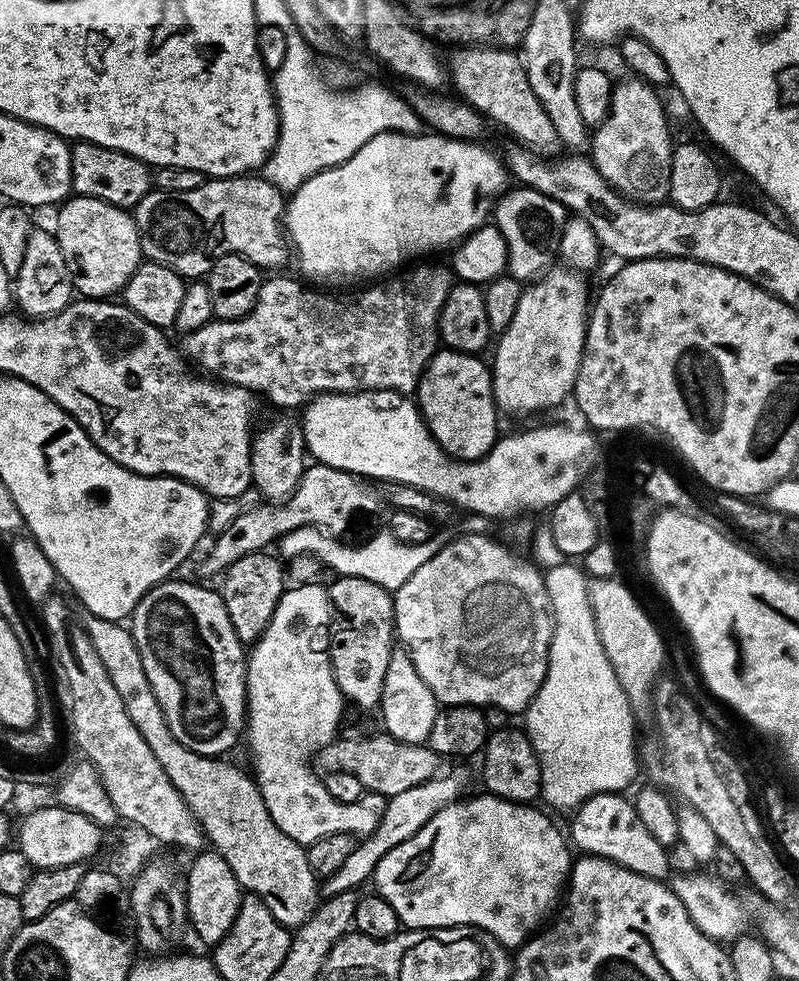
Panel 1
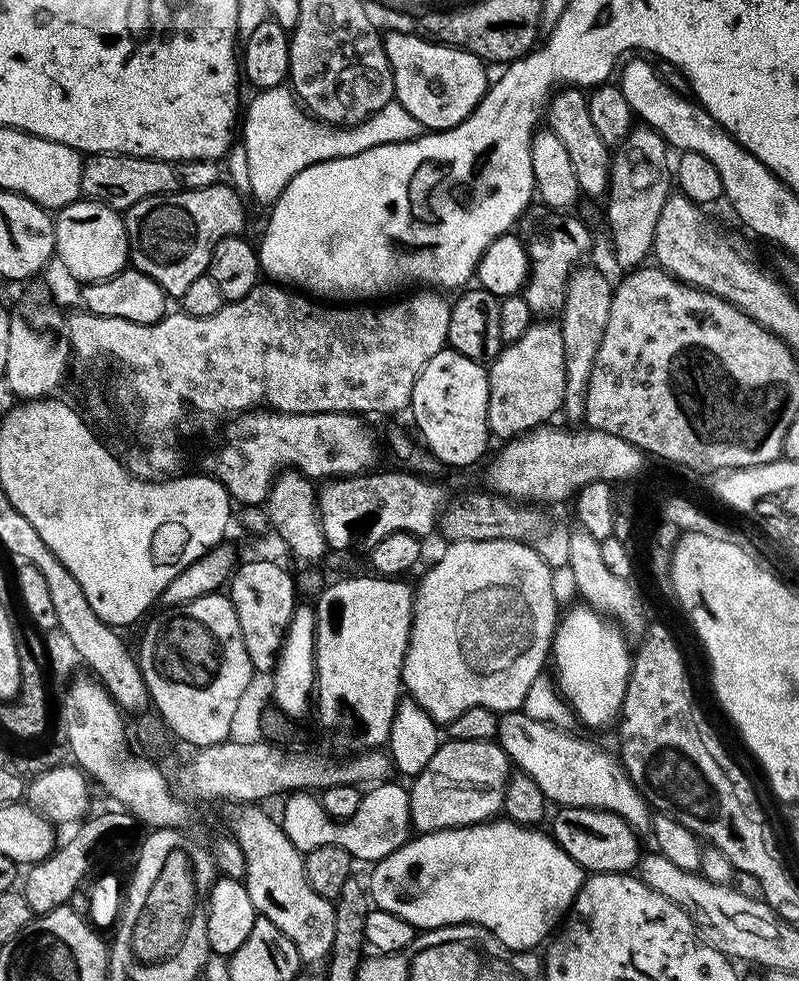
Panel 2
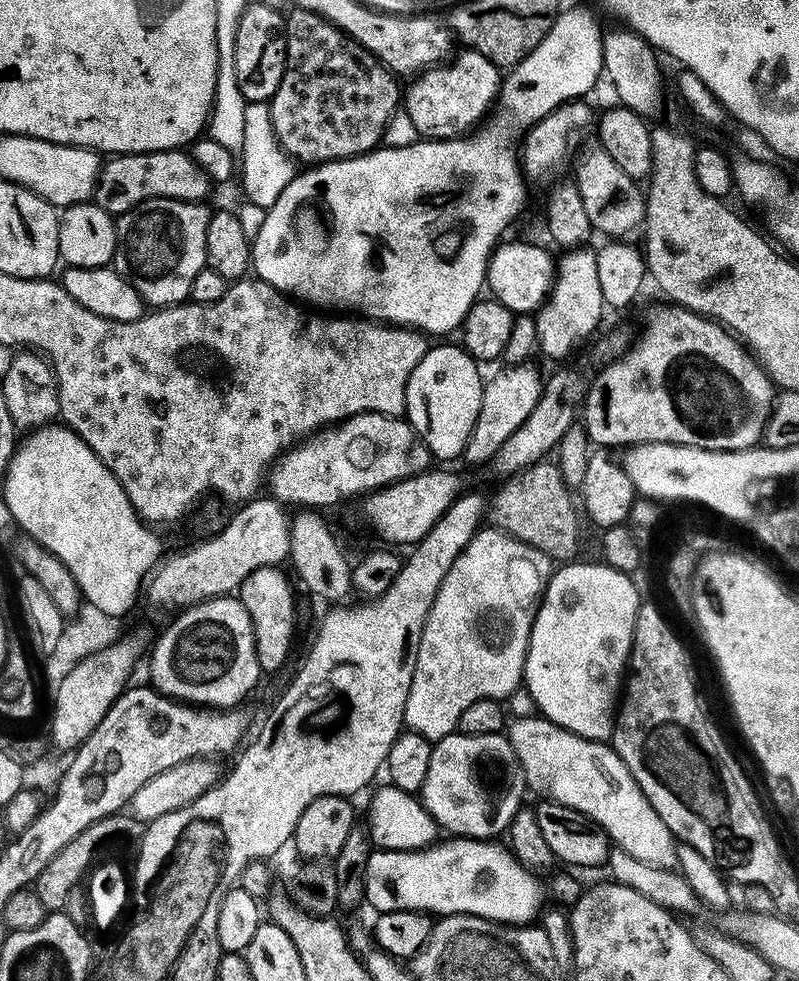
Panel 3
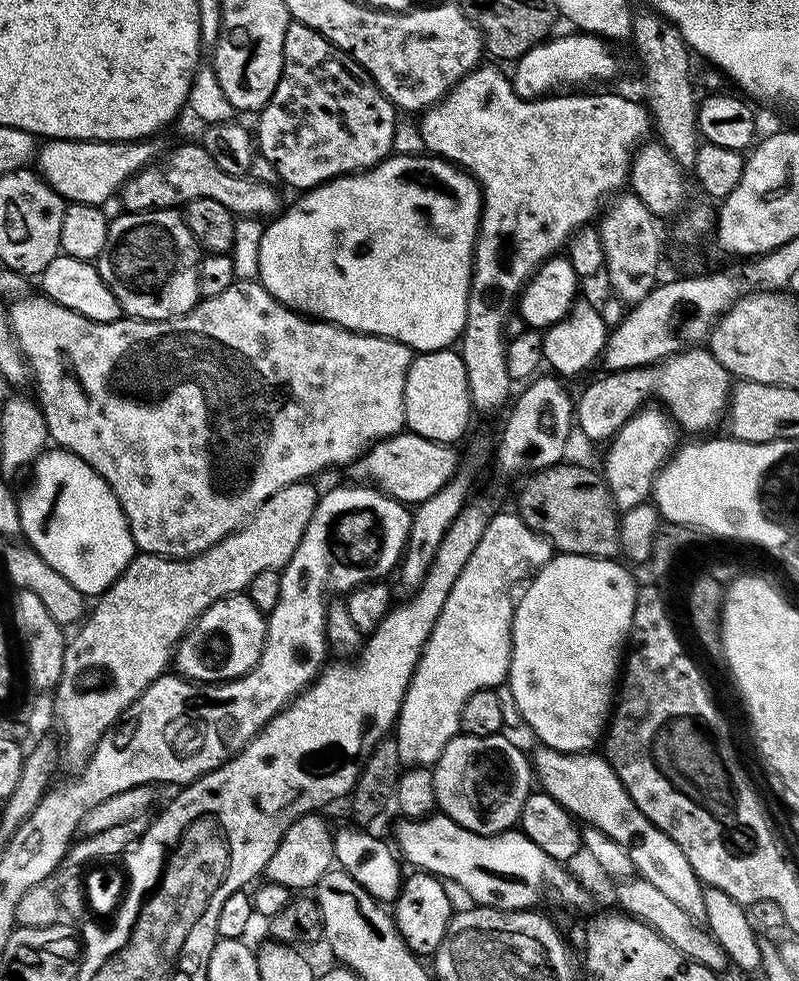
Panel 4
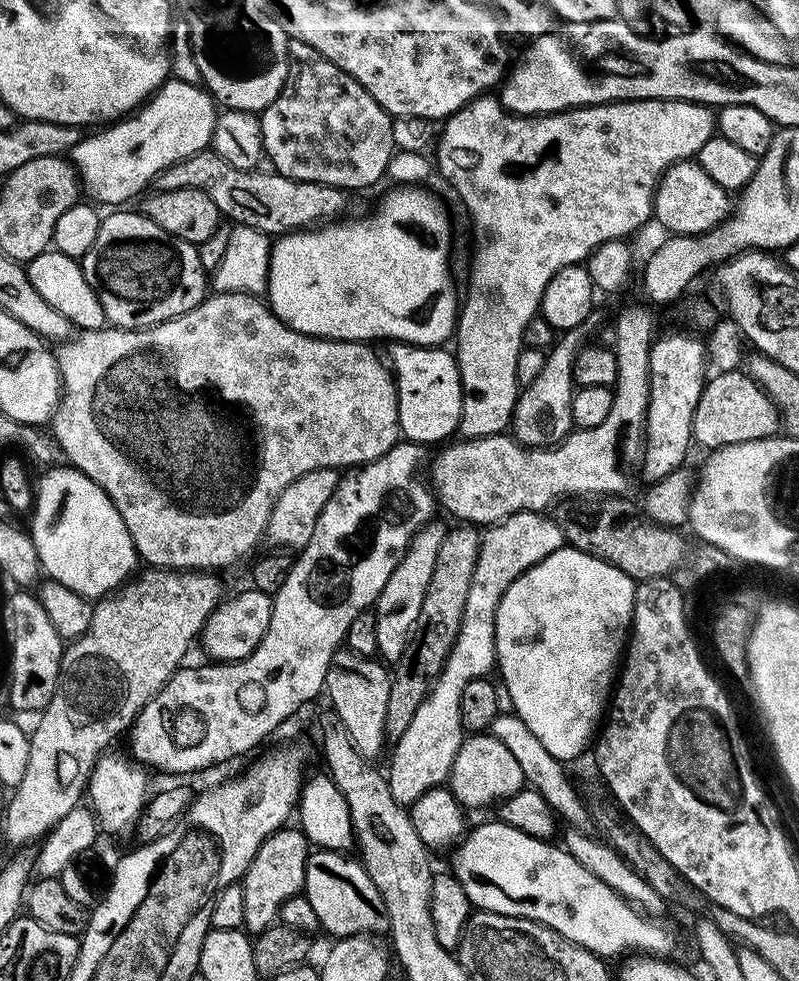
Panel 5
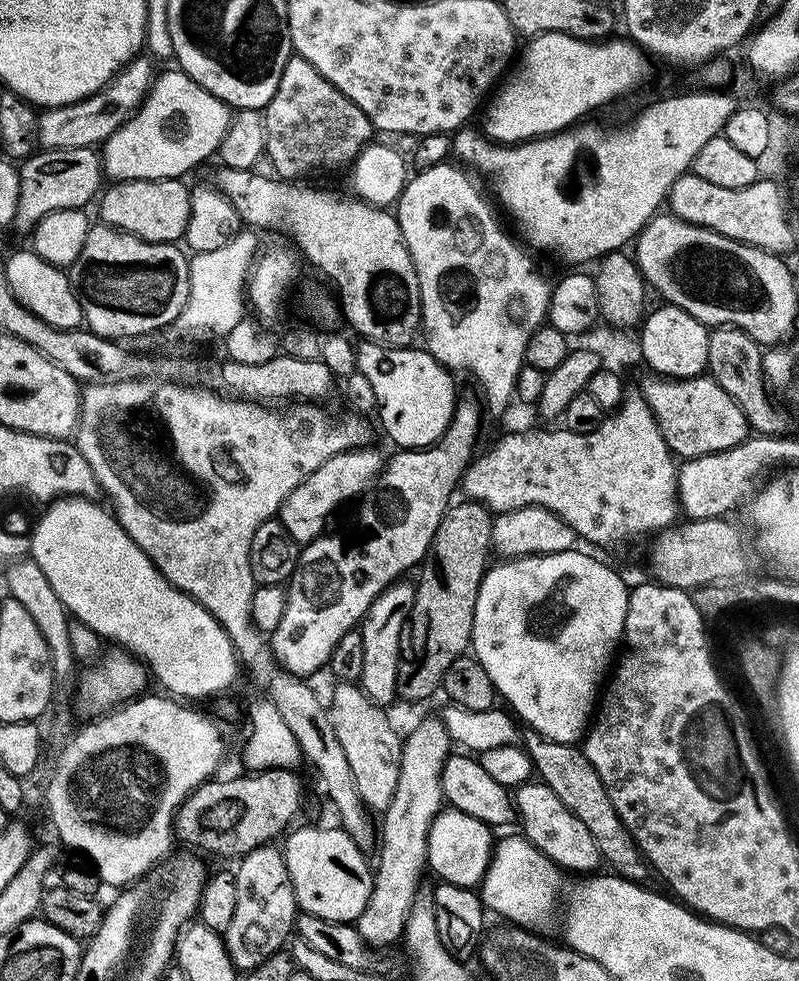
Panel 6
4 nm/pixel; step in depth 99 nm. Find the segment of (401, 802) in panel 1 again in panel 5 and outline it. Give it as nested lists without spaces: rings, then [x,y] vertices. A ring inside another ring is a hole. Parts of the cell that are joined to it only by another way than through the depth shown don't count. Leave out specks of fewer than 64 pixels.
[[[472,734],[460,745],[458,754],[452,763],[450,791],[465,809],[488,808],[491,804],[499,805],[523,787],[525,787],[524,775],[522,766],[518,766],[518,758],[514,758],[514,754],[510,754],[510,750],[506,750],[506,746],[502,746],[502,742],[498,742],[498,738],[494,738],[490,734]]]

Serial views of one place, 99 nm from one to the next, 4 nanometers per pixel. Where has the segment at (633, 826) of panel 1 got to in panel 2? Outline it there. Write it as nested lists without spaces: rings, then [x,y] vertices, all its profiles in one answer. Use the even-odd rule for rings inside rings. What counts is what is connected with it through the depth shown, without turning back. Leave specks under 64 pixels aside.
[[[560,806],[552,816],[550,835],[580,866],[585,873],[631,873],[640,863],[642,849],[637,829],[628,825],[621,816],[607,812],[605,808],[570,808]]]

